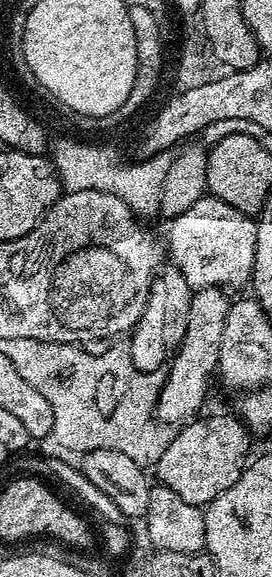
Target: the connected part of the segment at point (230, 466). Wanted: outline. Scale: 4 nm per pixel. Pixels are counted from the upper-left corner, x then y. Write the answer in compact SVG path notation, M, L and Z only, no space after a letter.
M209 416L206 420L190 419L180 429L182 432L178 431L174 435L167 450L163 450L161 457L156 460L156 479L175 490L175 494L179 494L183 502L198 506L208 506L219 494L223 494L223 490L235 486L250 459L251 433L244 420L233 416Z

